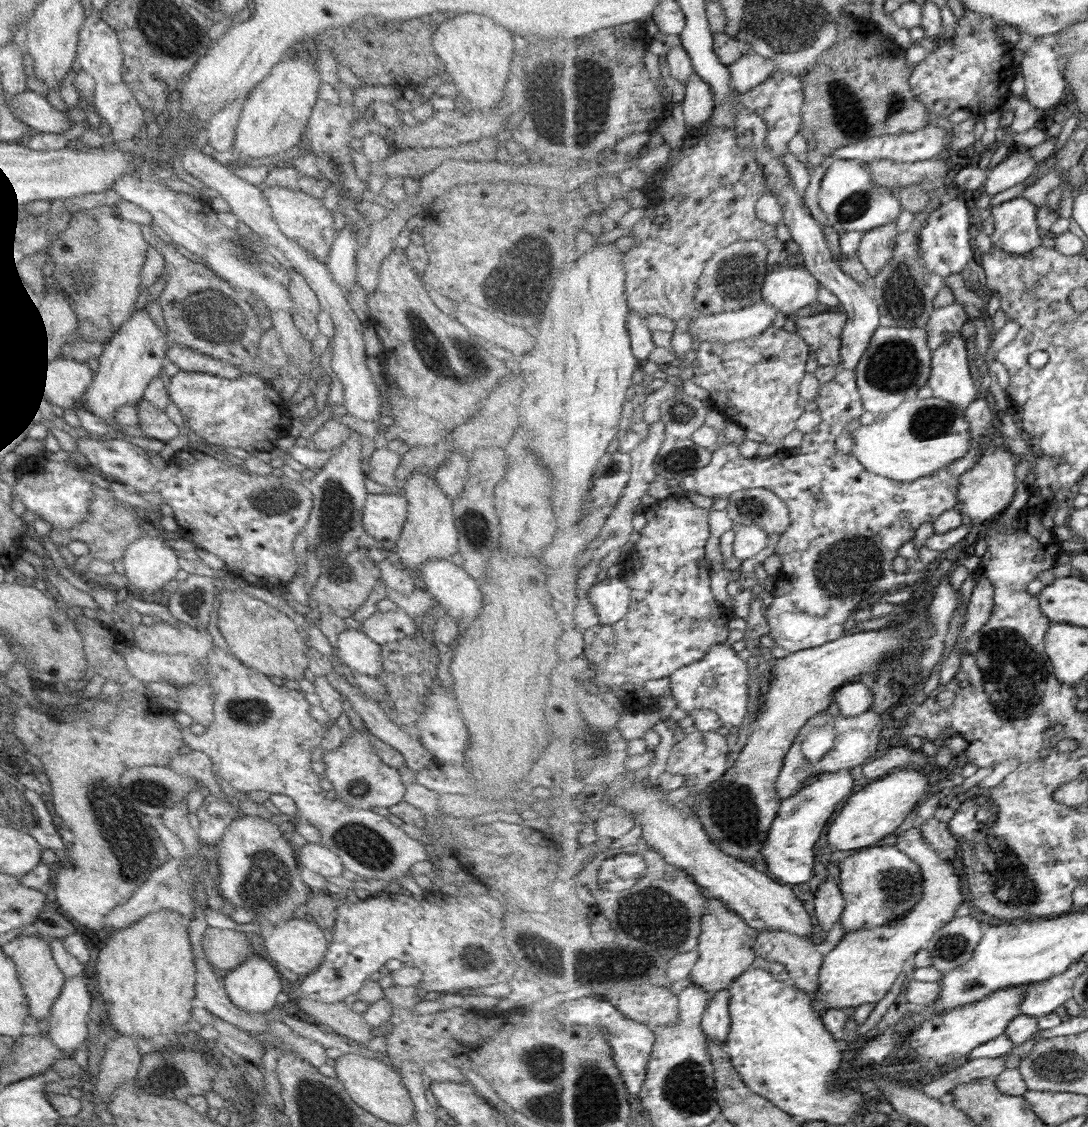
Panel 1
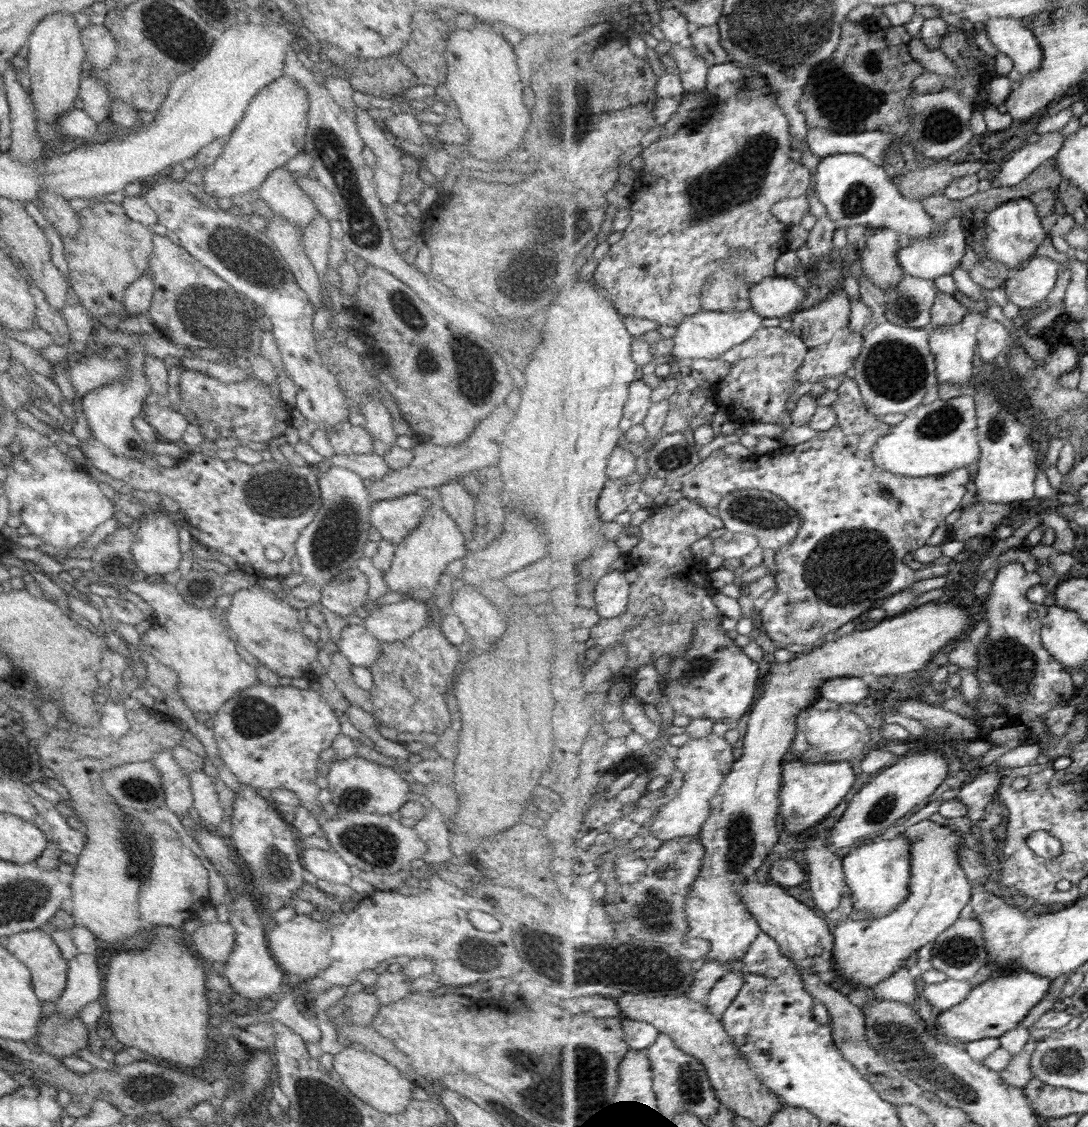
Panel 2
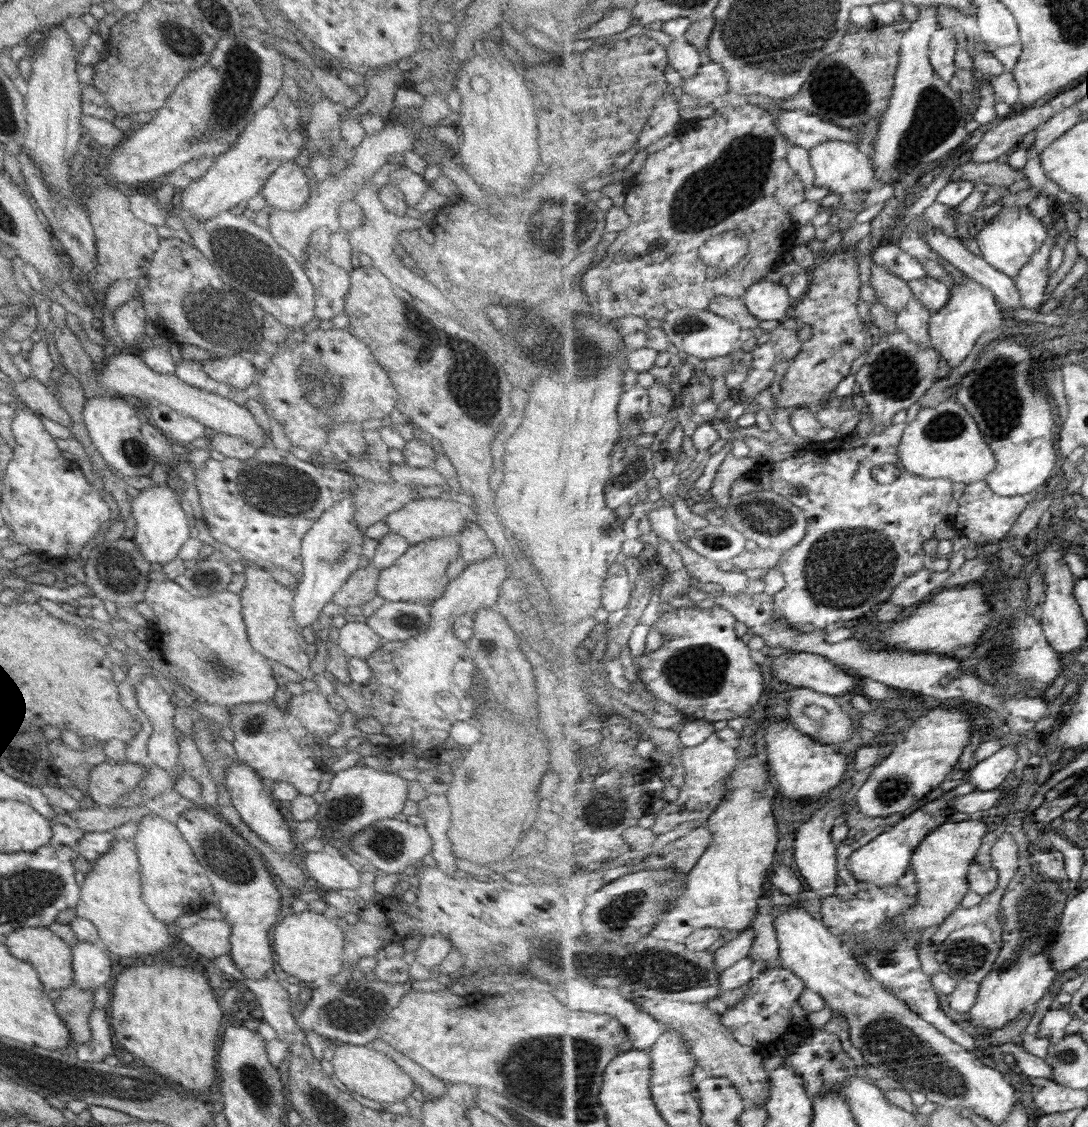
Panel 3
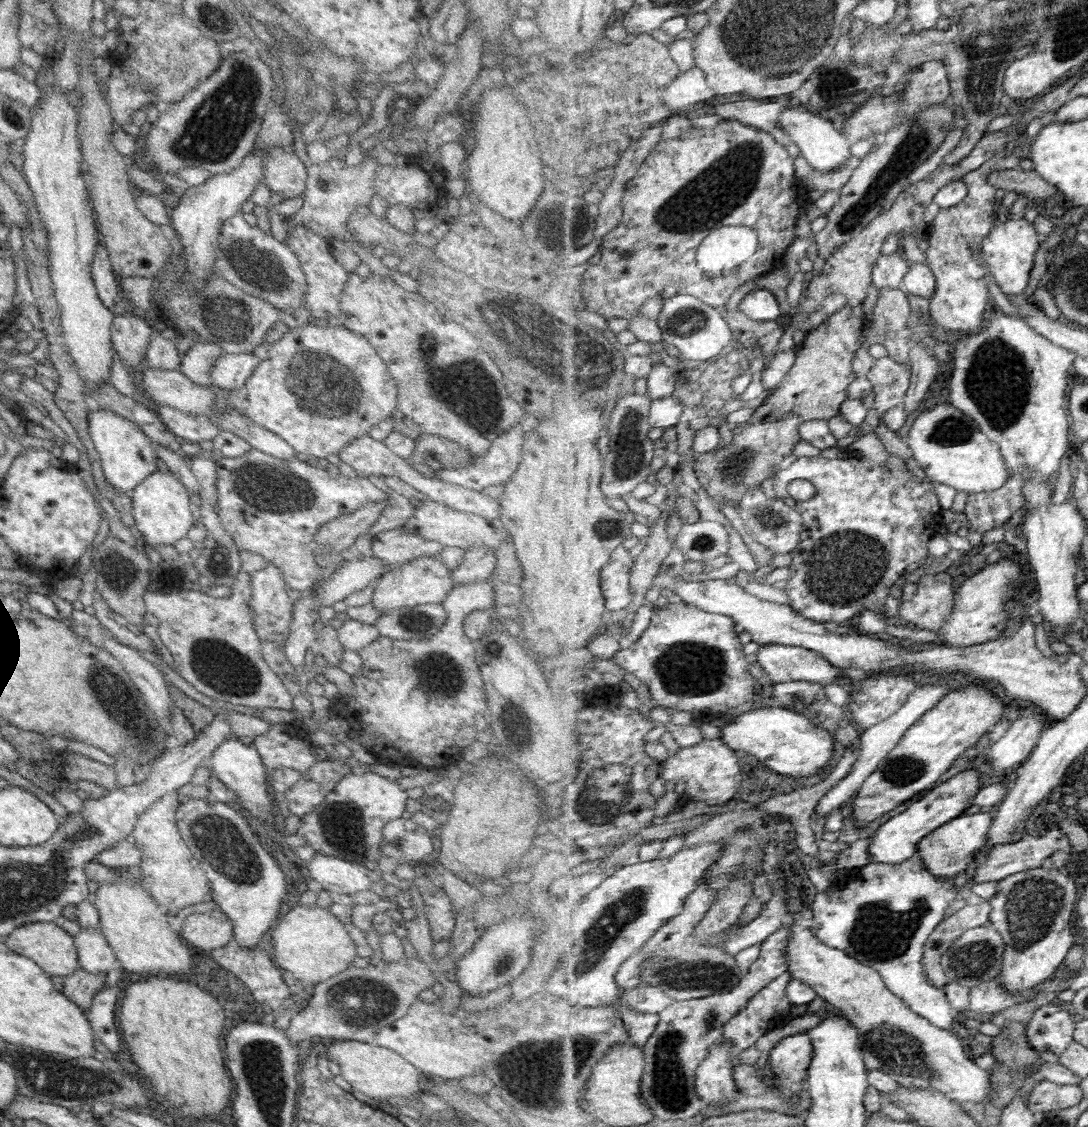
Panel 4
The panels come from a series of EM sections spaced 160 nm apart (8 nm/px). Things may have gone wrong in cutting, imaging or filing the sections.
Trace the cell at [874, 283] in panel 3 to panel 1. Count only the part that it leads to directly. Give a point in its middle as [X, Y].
[877, 249]

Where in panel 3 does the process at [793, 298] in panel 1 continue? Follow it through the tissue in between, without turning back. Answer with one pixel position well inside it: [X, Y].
[770, 301]

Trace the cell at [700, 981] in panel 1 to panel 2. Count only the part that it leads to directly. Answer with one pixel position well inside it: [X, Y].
[745, 824]

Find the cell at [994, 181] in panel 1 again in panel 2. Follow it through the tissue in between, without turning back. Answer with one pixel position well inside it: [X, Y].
[1031, 156]

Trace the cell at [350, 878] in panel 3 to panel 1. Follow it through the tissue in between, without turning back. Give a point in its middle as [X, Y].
[314, 856]

